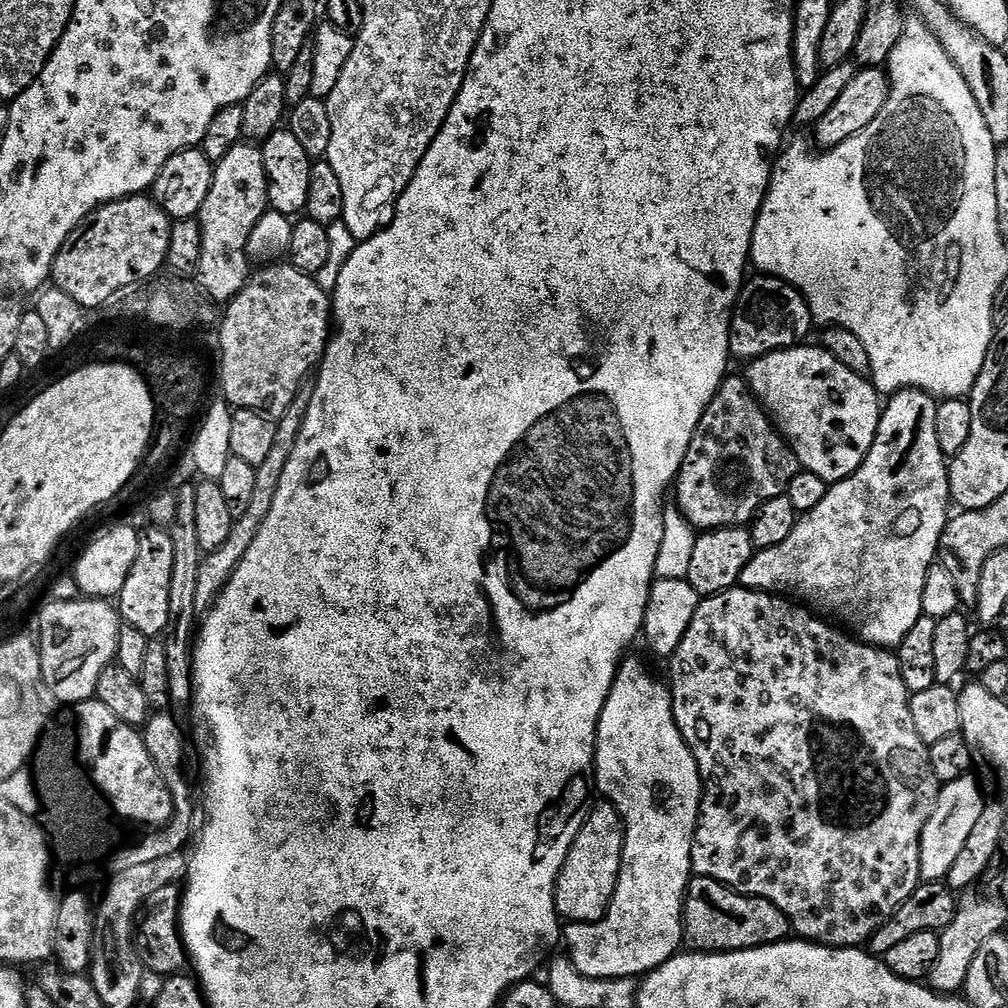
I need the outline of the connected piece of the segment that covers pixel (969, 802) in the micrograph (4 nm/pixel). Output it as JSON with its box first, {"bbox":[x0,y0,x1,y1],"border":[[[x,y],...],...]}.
{"bbox":[920,774,986,882],"border":[[[969,774],[954,782],[943,785],[940,797],[934,806],[934,814],[930,814],[930,822],[922,830],[920,843],[920,879],[924,882],[940,882],[950,874],[950,866],[954,866],[958,853],[966,846],[967,839],[974,831],[978,818],[982,818],[982,810],[986,803],[984,792]]]}

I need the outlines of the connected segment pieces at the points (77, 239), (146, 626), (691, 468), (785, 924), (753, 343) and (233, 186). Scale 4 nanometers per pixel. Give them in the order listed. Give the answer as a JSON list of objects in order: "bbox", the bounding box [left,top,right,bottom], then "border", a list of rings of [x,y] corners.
[{"bbox":[51,195,172,310],"border":[[[147,195],[125,196],[123,200],[111,200],[101,208],[95,208],[66,238],[62,250],[58,250],[52,267],[51,283],[70,294],[85,310],[103,309],[113,298],[125,290],[131,290],[141,282],[147,282],[165,267],[170,246],[172,220]]]},{"bbox":[118,526,174,638],"border":[[[151,526],[152,528],[139,529],[136,538],[136,557],[130,566],[130,574],[126,574],[126,583],[118,597],[118,611],[121,621],[134,630],[142,630],[149,638],[160,638],[168,630],[170,580],[173,577],[174,549],[173,539],[169,529],[164,526]]]},{"bbox":[674,374,801,530],"border":[[[729,374],[706,406],[686,450],[686,458],[674,481],[674,504],[697,530],[744,526],[763,504],[770,502],[770,498],[785,495],[794,474],[801,470],[800,460],[792,453],[788,441],[776,431],[775,424],[752,393],[747,379],[743,375]]]},{"bbox":[684,876,791,952],"border":[[[696,876],[688,881],[688,892],[684,896],[684,939],[697,952],[740,952],[743,948],[761,948],[789,939],[791,932],[788,916],[766,898],[743,896],[722,882],[705,876]]]},{"bbox":[729,274,814,362],"border":[[[752,274],[744,281],[730,318],[729,357],[751,362],[771,352],[803,345],[814,329],[812,311],[806,298],[794,286],[777,276]]]},{"bbox":[198,142,269,305],"border":[[[241,142],[214,166],[210,194],[200,207],[202,230],[202,258],[198,269],[198,283],[209,301],[217,300],[227,305],[248,283],[250,261],[246,254],[246,242],[258,218],[269,211],[268,179],[263,151],[255,143]]]}]

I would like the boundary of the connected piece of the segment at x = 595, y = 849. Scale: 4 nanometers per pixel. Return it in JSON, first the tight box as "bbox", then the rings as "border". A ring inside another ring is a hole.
{"bbox":[556,803,626,924],"border":[[[600,803],[604,804],[587,813],[584,828],[562,866],[560,877],[556,879],[556,914],[568,922],[594,924],[604,919],[616,893],[616,883],[620,881],[626,831],[624,817],[615,804]]]}

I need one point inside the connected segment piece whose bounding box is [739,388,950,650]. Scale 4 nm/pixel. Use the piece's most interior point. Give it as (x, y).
(864, 552)

